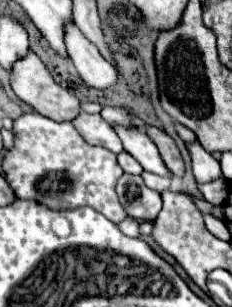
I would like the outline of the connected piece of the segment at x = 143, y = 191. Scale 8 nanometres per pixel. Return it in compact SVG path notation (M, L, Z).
M124 174L116 184L116 194L120 198L120 204L128 212L128 216L136 220L156 220L158 212L162 210L162 198L160 194L152 192L148 186L144 186L142 176Z

